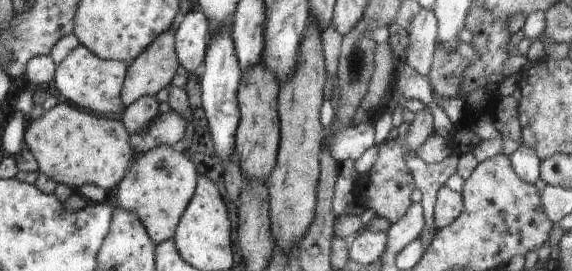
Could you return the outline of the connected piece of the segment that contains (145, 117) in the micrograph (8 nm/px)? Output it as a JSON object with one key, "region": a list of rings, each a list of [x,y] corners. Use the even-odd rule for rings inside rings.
{"region":[[[144,96],[128,105],[119,117],[131,134],[144,132],[160,116],[158,106],[155,96]]]}

